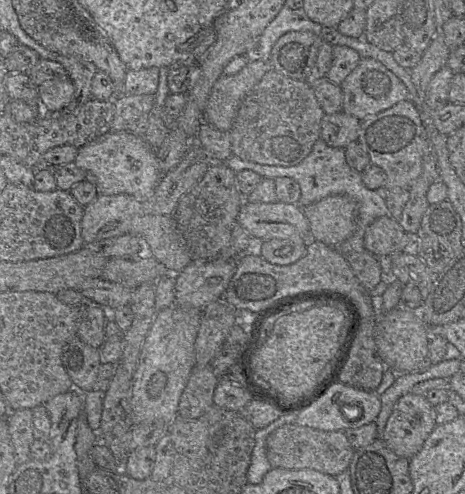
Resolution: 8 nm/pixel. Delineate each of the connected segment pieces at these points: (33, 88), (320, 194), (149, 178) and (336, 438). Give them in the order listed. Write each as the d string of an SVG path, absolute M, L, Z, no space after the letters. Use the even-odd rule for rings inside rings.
M9 72L5 78L5 87L11 100L22 100L30 107L38 107L37 119L51 114L40 100L39 87L31 81L28 74Z
M321 138L315 142L310 154L295 166L263 165L243 160L236 155L232 155L224 163L236 173L242 170L252 170L263 178L289 177L296 180L301 188L301 197L298 202L298 206L301 208L331 195L345 195L356 200L359 204L357 229L348 239L335 247L344 256L364 251L364 236L368 226L377 218L389 215L383 193L371 190L364 185L362 173L348 165L344 149L331 147Z
M109 132L78 148L74 163L85 173L86 181L97 187L99 195L127 194L144 200L153 194L165 175L155 150L130 132Z
M295 423L276 429L266 440L266 455L272 468L313 469L337 476L348 469L354 452L344 431L322 431Z

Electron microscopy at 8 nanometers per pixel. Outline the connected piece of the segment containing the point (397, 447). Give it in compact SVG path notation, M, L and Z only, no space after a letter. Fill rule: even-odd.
M409 392L401 396L395 403L381 439L396 455L410 460L420 451L436 425L434 406L427 400L426 396Z

